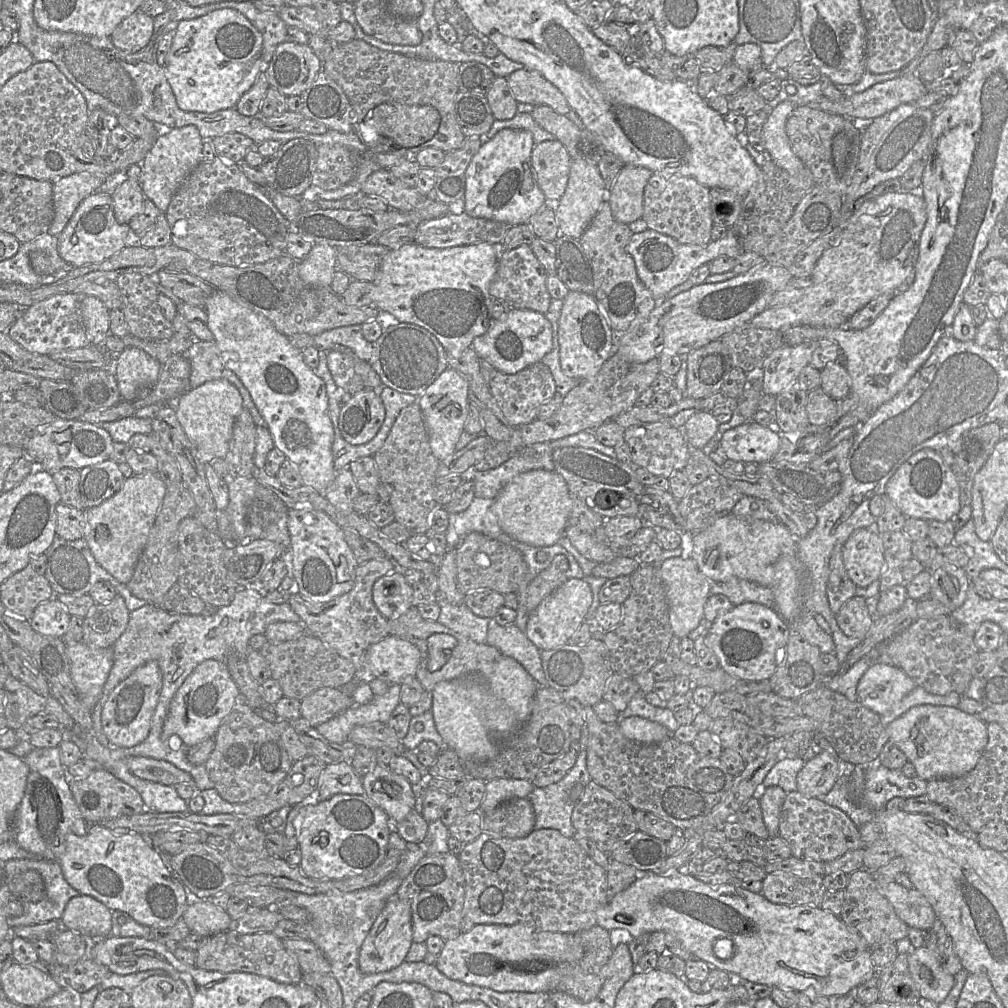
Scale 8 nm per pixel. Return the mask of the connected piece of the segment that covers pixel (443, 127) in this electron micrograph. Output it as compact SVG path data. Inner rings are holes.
M356 38L345 44L334 45L329 57L323 62L322 70L342 88L347 96L352 107L354 132L357 133L359 139L363 137L362 126L364 126L364 129L367 128L364 125L366 115L379 104L400 103L406 105L430 105L434 107L440 115L440 125L432 139L411 148L392 147L393 151L400 149L399 153L406 157L406 159L415 159L416 154L426 148L433 147L447 153L460 148L464 142L465 136L456 120L454 110L454 99L459 92L457 83L459 65L460 63L411 58L399 53L383 51Z

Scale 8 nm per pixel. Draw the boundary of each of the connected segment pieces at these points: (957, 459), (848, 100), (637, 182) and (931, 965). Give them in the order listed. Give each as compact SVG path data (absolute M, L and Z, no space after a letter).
M988 423L981 427L969 430L963 435L962 446L959 453L954 457L954 463L951 468L957 480L960 481L960 505L972 504L972 488L974 478L977 472L983 467L988 458L993 452L995 445L1002 439L1001 437L1001 423Z
M907 73L900 77L877 83L867 90L847 96L843 101L834 101L823 95L810 102L807 106L825 111L830 114L841 115L849 119L874 119L882 116L901 104L915 103L928 92L926 84L917 74Z
M625 164L610 189L609 205L614 219L623 224L642 217L645 186L653 172Z
M925 946L917 949L912 947L907 954L907 960L909 972L917 985L921 998L934 1004L943 1002L955 984L955 977L944 970L942 964Z

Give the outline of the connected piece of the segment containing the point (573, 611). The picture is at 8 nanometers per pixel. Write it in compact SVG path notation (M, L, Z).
M568 579L542 600L530 614L525 634L541 651L551 650L567 644L569 638L580 628L592 603L592 591L583 579Z

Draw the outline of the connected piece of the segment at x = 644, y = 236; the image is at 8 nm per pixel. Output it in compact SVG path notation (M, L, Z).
M732 228L723 238L711 241L706 246L681 244L668 235L647 229L641 233L633 233L626 251L634 260L638 278L652 292L658 302L666 300L665 295L690 278L692 272L699 266L711 263L720 256L729 256L736 259L741 253L745 252Z

